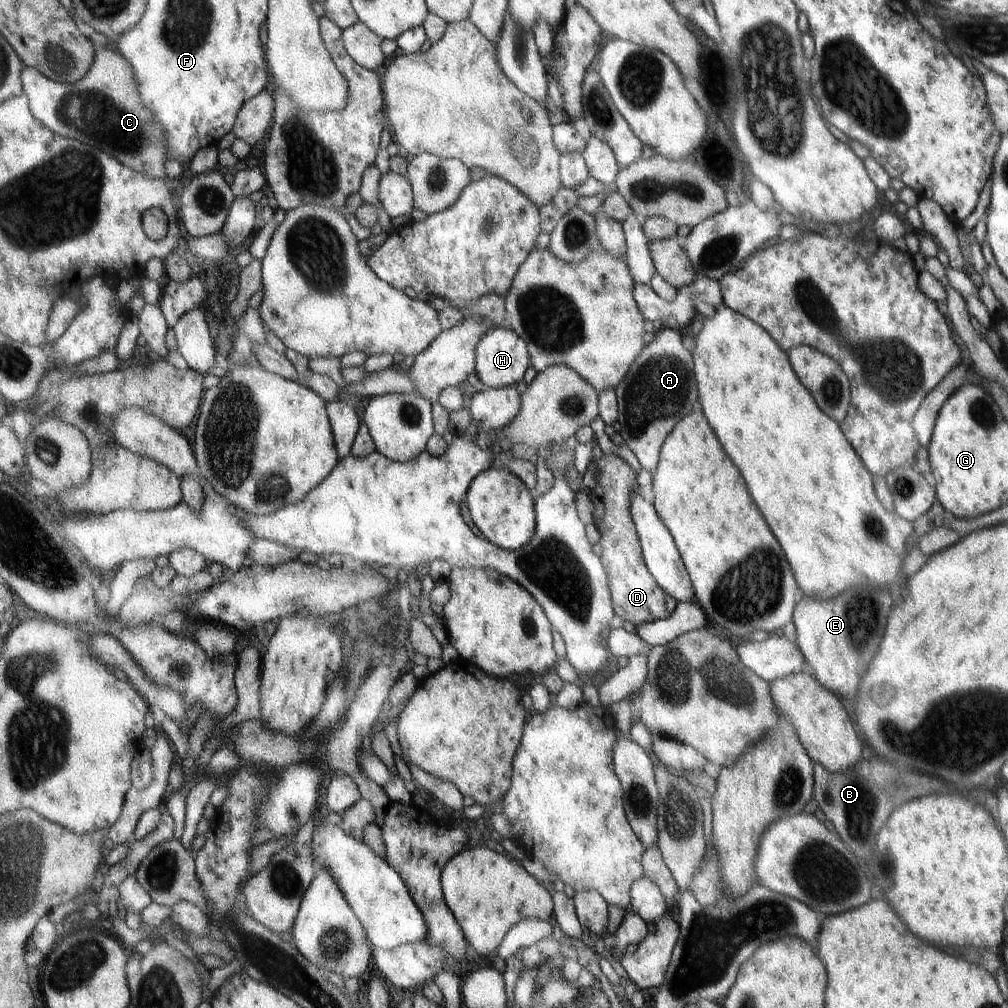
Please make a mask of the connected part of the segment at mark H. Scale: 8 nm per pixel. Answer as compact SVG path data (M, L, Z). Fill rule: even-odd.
M493 326L477 347L476 372L481 382L491 389L519 384L529 366L532 366L532 354L528 344L512 328Z

